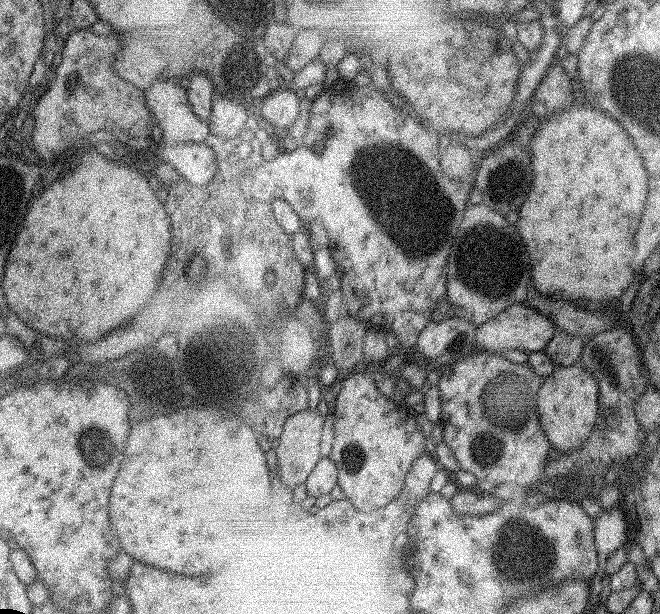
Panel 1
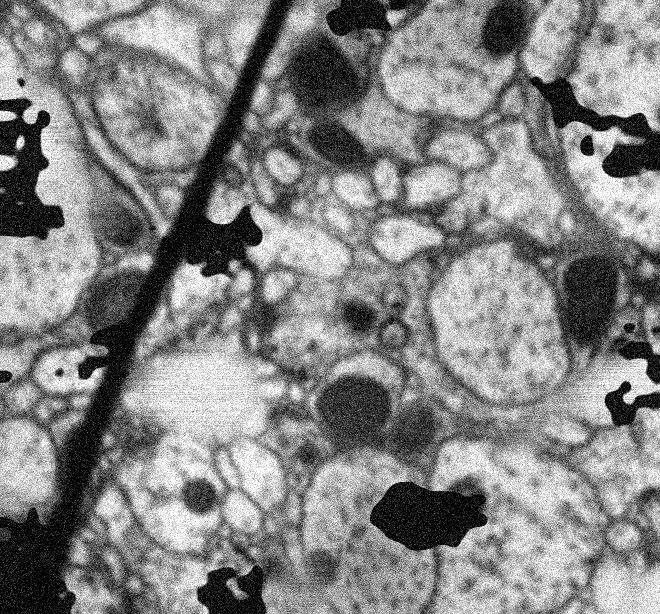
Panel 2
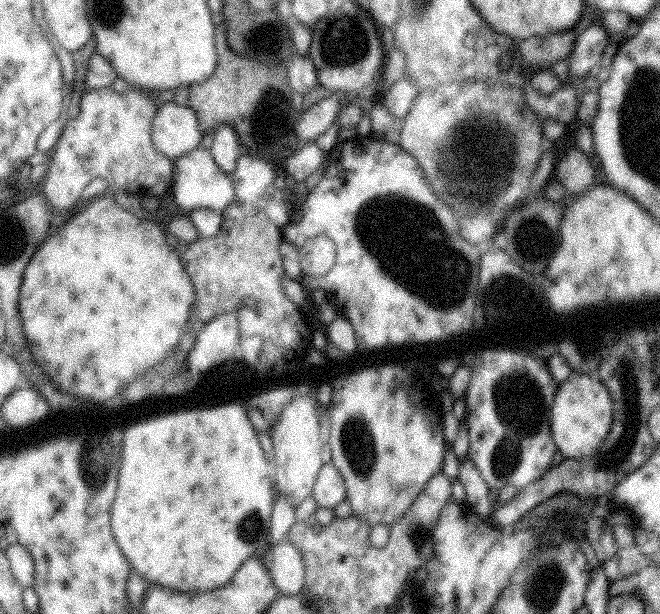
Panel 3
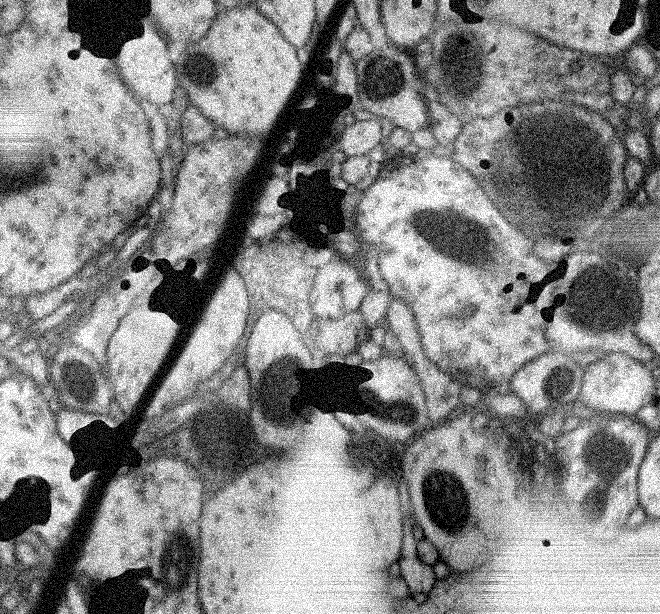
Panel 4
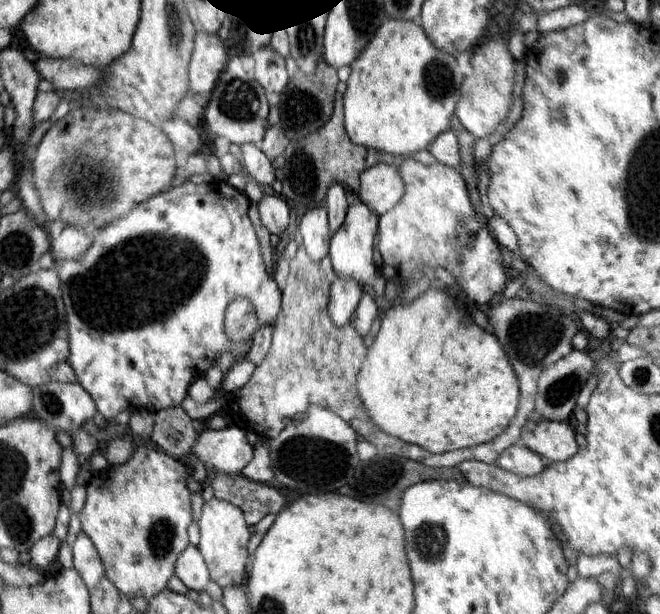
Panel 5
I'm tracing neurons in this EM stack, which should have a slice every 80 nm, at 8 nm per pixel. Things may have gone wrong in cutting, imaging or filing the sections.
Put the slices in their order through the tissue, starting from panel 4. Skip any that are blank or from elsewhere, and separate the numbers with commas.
4, 3, 5, 1, 2

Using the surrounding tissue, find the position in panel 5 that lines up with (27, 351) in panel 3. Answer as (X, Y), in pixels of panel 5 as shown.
(511, 423)

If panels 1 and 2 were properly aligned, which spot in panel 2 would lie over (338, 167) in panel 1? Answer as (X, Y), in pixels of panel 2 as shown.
(223, 214)

